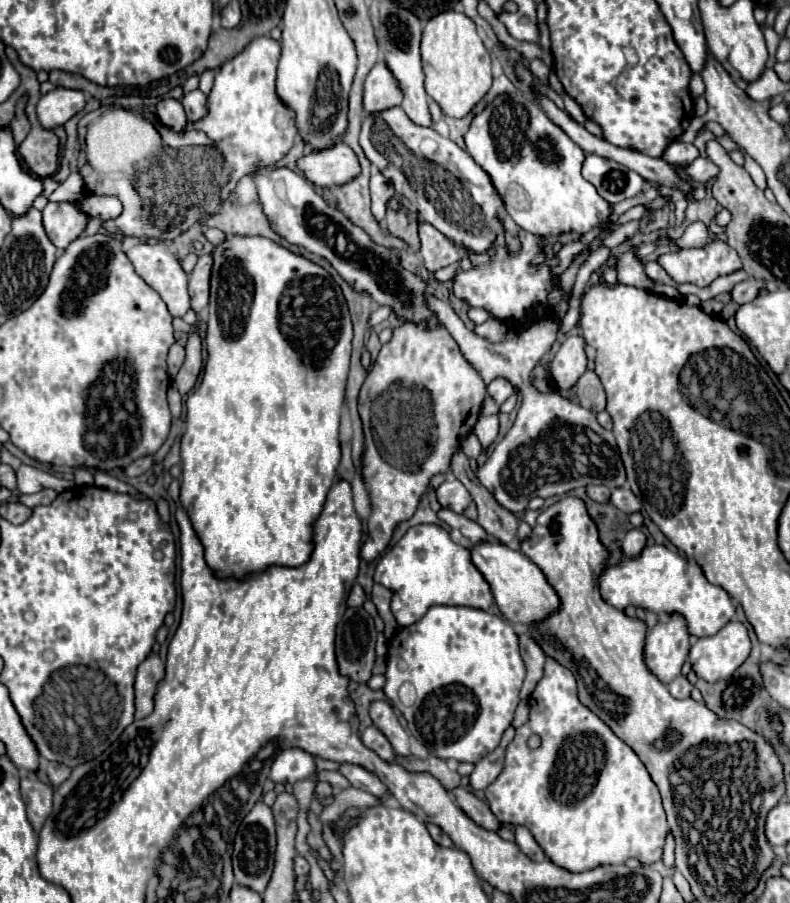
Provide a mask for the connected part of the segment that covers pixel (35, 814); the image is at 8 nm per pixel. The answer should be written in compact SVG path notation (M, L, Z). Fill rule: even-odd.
M22 776L20 788L22 788L22 800L26 804L28 820L34 832L38 834L40 828L44 826L44 820L52 812L52 788L34 776Z

